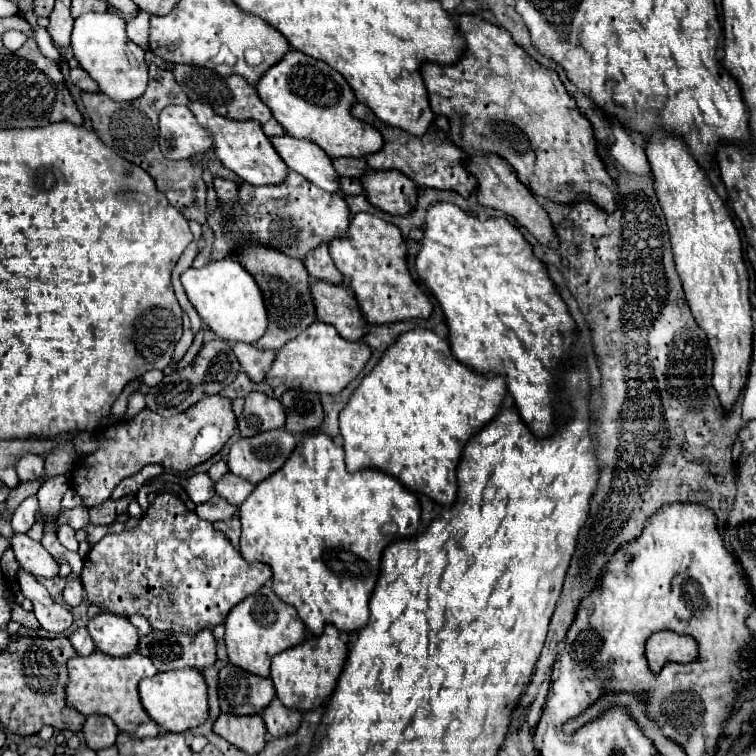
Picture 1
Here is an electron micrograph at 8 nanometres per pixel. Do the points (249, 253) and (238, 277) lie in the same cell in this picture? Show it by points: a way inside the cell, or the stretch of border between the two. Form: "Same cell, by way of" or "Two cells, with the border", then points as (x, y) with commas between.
Two cells, with the border (231, 257), (244, 266), (254, 277), (264, 295), (269, 324), (264, 336), (255, 344)

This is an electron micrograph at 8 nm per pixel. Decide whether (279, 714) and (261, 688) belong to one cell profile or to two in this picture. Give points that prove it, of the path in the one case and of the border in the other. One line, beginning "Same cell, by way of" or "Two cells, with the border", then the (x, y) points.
Two cells, with the border (261, 715), (263, 714), (263, 711), (267, 709), (269, 705), (271, 705), (272, 700), (276, 697)

